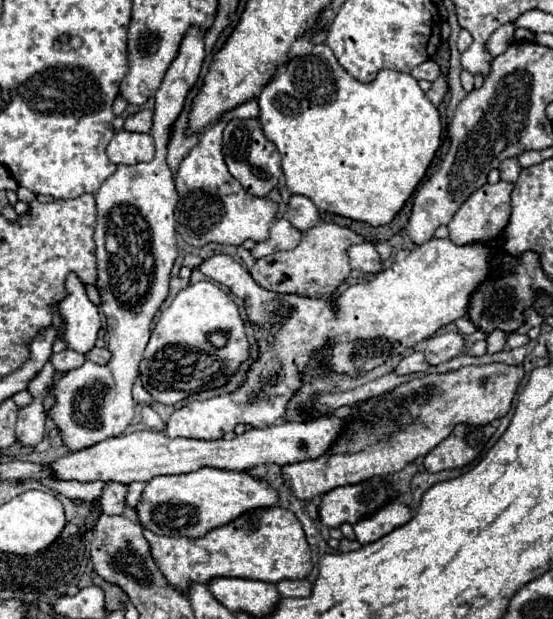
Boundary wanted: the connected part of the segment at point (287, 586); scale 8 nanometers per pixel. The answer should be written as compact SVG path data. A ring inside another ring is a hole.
M281 580L277 582L277 590L281 596L305 598L311 594L311 582L309 580Z

